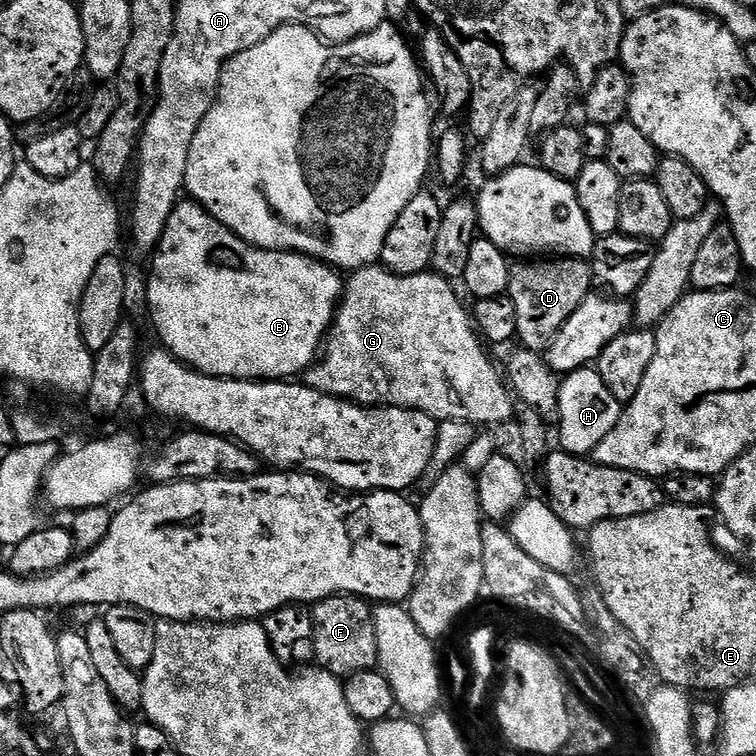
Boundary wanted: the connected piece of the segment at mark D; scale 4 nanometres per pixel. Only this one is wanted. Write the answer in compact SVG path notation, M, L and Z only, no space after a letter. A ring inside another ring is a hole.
M540 258L535 262L520 262L513 267L506 295L514 302L514 314L518 314L519 343L531 352L543 353L552 339L562 330L562 326L578 310L578 306L590 295L594 288L592 266L584 258Z

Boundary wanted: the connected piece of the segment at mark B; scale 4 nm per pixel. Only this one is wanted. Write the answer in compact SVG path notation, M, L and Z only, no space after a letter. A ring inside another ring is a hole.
M191 198L181 199L176 209L166 222L166 230L162 234L160 244L151 257L152 272L147 273L148 310L150 324L156 327L165 349L171 352L181 364L203 372L205 376L222 376L233 380L254 380L257 382L284 382L289 378L299 377L308 371L318 359L328 327L332 325L332 317L336 315L337 307L344 290L344 280L341 273L315 256L302 256L298 252L272 252L268 248L255 248L246 243L242 237L236 236L222 222L218 222L200 204Z

